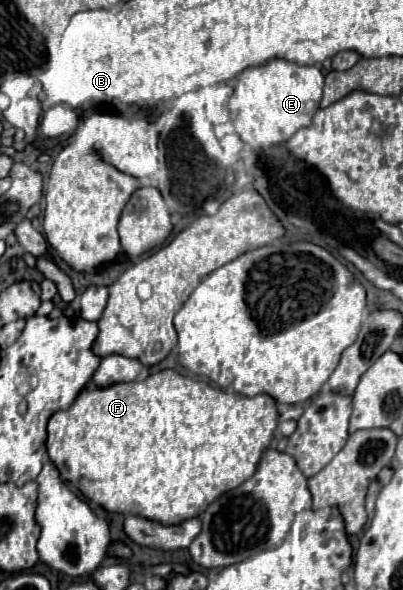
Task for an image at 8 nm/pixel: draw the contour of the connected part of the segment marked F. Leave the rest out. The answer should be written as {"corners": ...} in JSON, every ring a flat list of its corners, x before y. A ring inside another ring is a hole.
{"corners":[[166,369,144,381,118,383,106,389,86,387,70,409,58,411,50,419,46,447,62,479,106,511,140,515,160,525,180,525,200,517,214,499,254,475,262,453,274,439,276,425,278,409,270,395,244,397]]}

